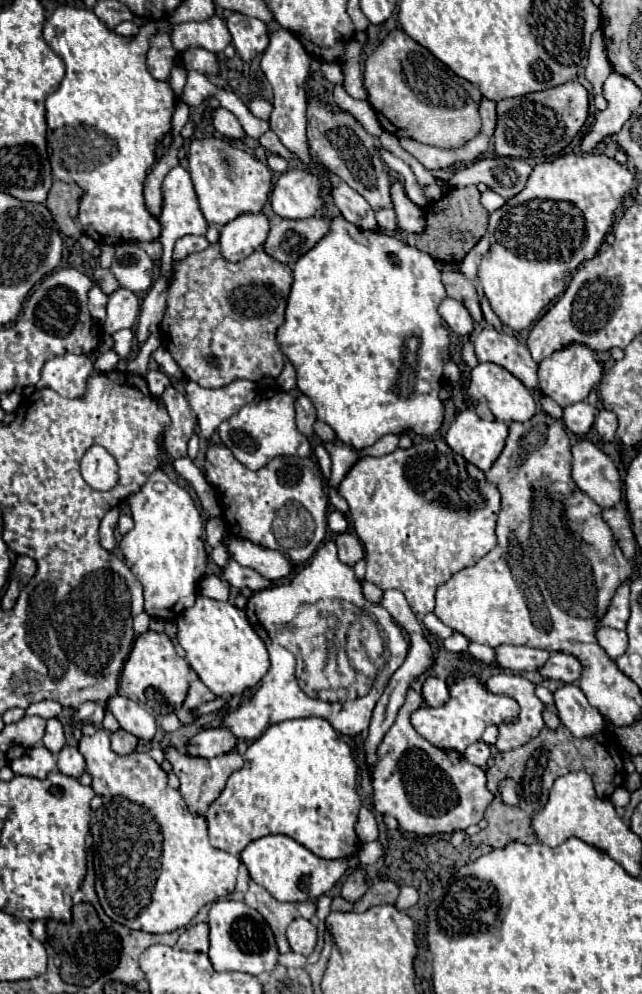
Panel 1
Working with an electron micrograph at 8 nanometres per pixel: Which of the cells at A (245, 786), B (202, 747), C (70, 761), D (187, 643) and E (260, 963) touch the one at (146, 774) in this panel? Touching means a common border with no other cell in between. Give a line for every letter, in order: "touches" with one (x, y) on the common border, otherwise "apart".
A: touches (213, 845)
B: apart
C: touches (83, 757)
D: apart
E: touches (218, 899)

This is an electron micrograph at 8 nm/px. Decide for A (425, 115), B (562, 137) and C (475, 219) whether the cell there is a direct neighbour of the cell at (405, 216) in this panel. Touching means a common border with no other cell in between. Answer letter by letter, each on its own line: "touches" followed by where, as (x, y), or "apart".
A: apart
B: apart
C: touches (424, 229)

